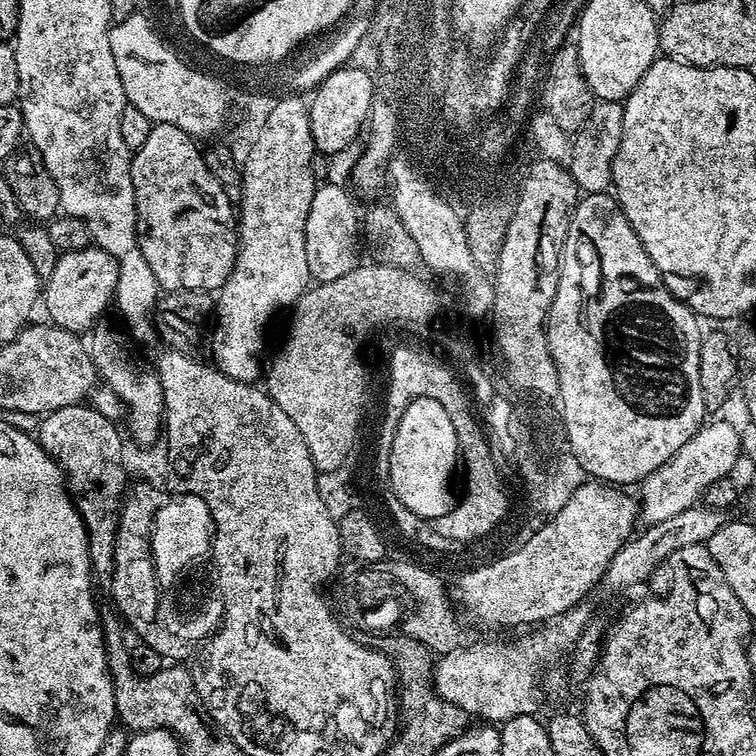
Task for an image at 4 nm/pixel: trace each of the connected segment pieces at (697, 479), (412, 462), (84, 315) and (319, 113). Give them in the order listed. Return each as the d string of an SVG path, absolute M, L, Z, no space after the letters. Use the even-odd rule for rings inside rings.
M716 420L705 423L693 434L690 442L678 450L654 474L647 476L638 488L638 516L645 525L666 522L666 518L674 518L674 514L682 514L682 510L696 507L703 497L710 482L718 482L722 478L732 476L732 467L736 459L741 459L740 428L728 420Z
M418 398L408 401L406 410L396 427L393 448L390 450L389 481L392 483L393 492L409 507L418 517L427 522L435 522L442 518L454 507L454 496L448 493L448 483L452 480L452 471L458 468L458 442L454 438L454 425L446 410L434 398Z
M89 246L73 252L61 252L54 274L42 288L42 308L48 311L47 319L59 328L77 334L89 331L103 317L113 303L118 286L118 262L106 250Z
M343 66L331 73L315 91L311 93L310 103L308 107L308 116L310 122L310 134L312 141L316 147L317 153L332 156L335 152L344 152L356 140L356 135L361 135L362 129L368 123L368 115L370 114L372 94L372 77L369 71L359 66ZM340 118L348 118L348 128L326 128L326 120L340 120Z

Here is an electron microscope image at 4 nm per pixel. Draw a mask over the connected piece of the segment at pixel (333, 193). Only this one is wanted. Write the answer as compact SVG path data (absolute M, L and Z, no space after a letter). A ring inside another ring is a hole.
M336 184L319 185L311 199L306 220L306 262L309 275L317 282L334 281L355 268L360 242L360 214L349 194Z

